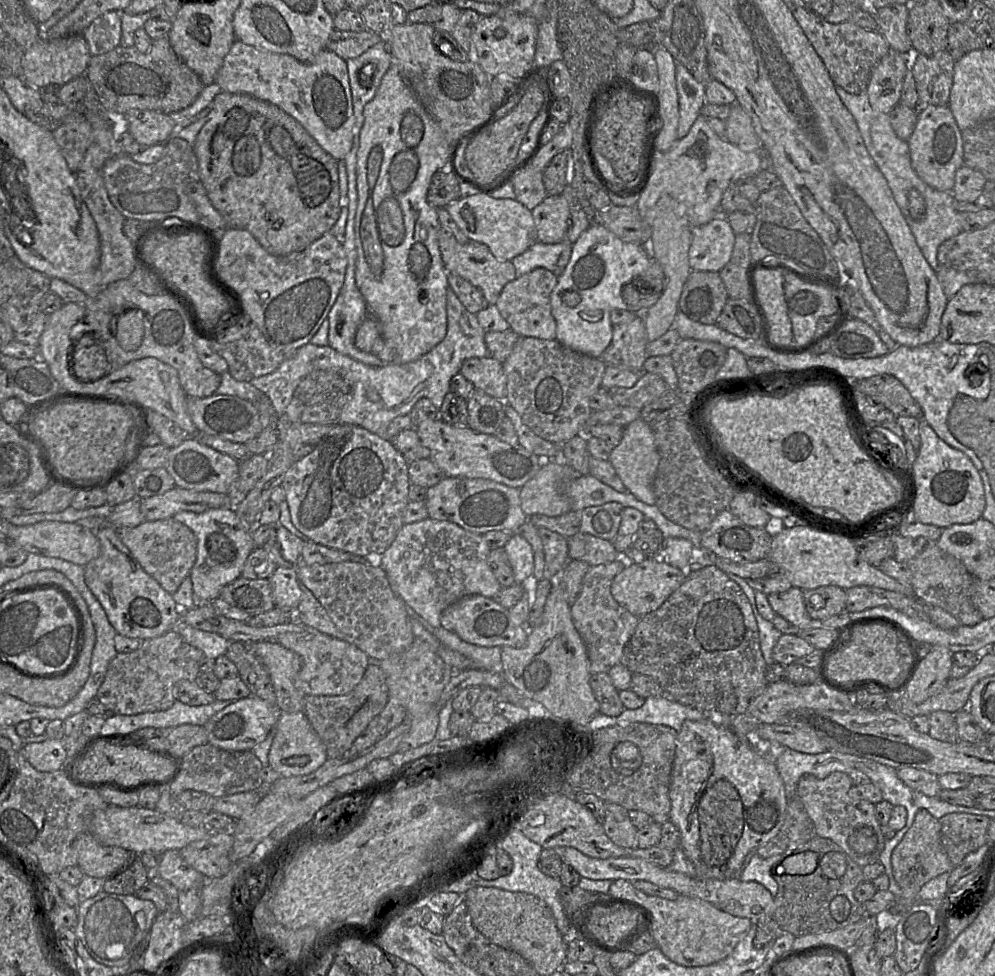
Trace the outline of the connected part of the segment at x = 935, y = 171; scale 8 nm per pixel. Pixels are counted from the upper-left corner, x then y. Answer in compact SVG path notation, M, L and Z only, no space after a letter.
M921 106L913 133L908 138L911 166L918 177L938 191L951 192L955 172L963 165L962 131L949 106Z

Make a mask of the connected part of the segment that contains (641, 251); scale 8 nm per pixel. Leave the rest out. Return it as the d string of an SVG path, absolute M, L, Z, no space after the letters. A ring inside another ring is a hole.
M591 225L573 243L570 261L562 274L558 276L557 284L550 295L551 310L556 321L555 339L572 350L600 358L612 340L611 311L621 309L640 315L648 309L643 306L631 306L624 301L623 286L627 283L634 285L638 293L644 284L649 284L650 288L648 289L650 291L654 289L652 293L661 295L665 287L665 275L660 264L651 255L649 245L624 242L604 225ZM576 294L580 297L580 301L576 306L568 306L564 300L576 300Z

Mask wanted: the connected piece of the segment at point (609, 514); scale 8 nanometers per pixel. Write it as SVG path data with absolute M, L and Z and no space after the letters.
M617 502L583 509L580 511L580 532L612 541L618 532L623 509L623 505Z

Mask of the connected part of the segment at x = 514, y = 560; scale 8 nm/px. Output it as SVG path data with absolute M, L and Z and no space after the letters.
M513 533L503 549L513 569L515 583L521 584L534 571L532 546L518 533Z

